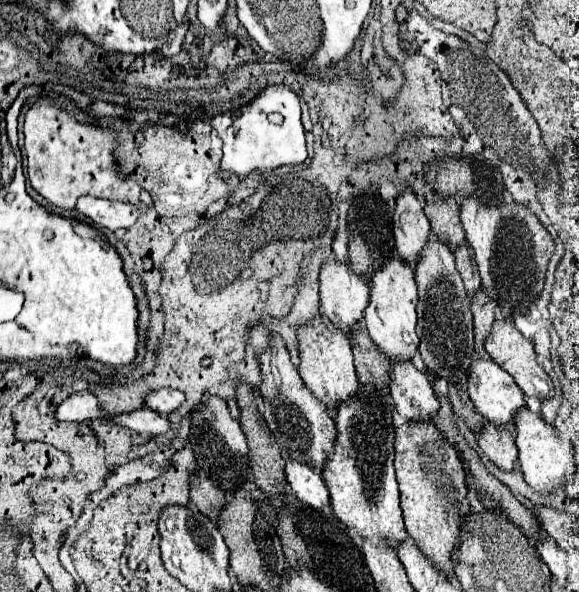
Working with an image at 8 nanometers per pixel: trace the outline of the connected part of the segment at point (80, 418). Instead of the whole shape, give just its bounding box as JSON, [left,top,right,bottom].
[56,392,102,422]

